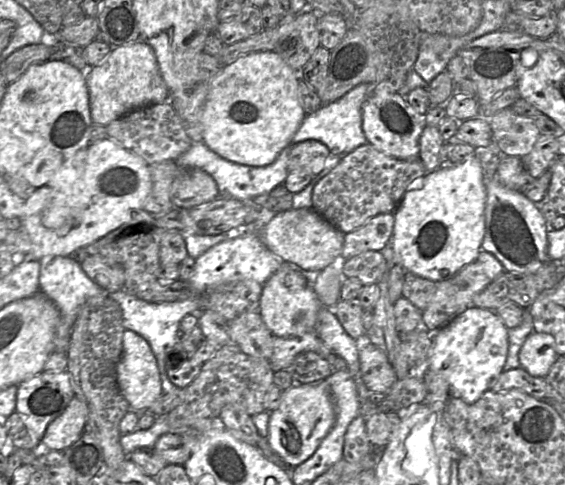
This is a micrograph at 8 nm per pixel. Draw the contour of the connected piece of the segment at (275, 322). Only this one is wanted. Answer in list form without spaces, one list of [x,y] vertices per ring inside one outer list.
[[[283,264],[264,283],[259,304],[259,313],[274,336],[298,337],[315,331],[317,316],[322,308],[312,286],[312,274],[306,274],[297,266]]]

